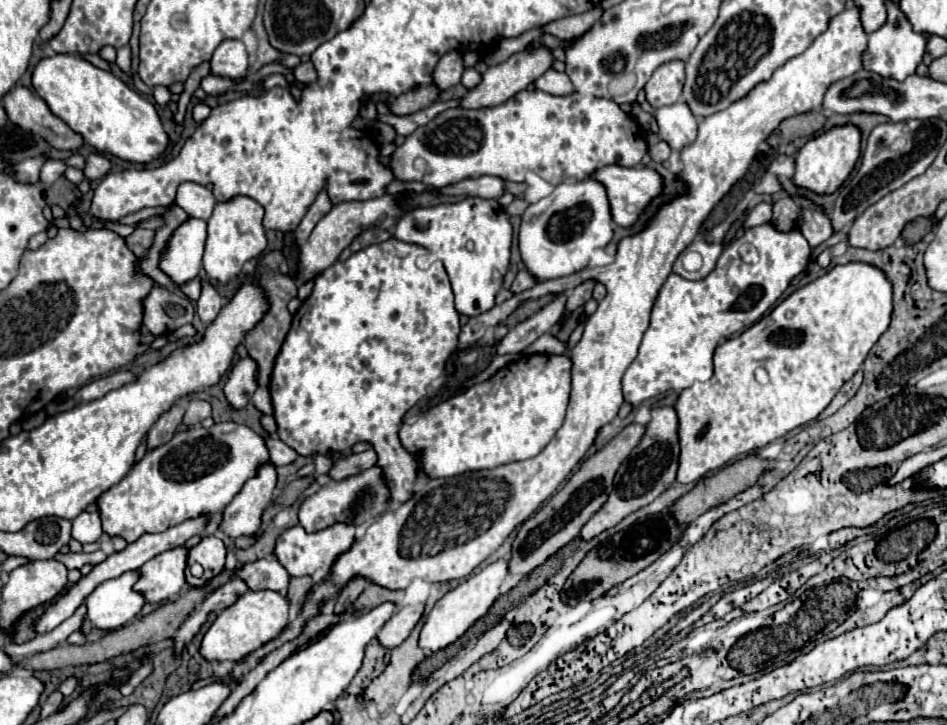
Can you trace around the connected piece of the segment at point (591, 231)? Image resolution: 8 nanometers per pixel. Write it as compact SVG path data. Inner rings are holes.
M588 178L582 182L562 182L554 192L522 214L518 232L518 248L522 262L538 280L564 278L588 266L596 248L604 248L612 240L612 216L606 190L600 182Z

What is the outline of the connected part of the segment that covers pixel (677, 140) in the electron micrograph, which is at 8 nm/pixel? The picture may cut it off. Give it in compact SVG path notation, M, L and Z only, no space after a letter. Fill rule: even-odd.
M682 100L658 108L656 122L660 128L660 136L670 144L672 150L680 150L692 144L696 138L696 118Z

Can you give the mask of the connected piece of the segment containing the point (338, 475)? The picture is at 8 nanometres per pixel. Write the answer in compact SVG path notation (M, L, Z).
M366 450L366 452L360 452L360 454L350 454L350 456L344 456L340 460L334 462L334 466L330 468L328 476L334 478L334 480L344 480L352 474L358 474L370 466L376 464L376 452L374 450Z

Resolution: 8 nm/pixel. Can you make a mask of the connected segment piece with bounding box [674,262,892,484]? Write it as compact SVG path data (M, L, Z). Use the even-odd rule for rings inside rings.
M850 262L850 264L844 264L844 266L836 266L832 268L830 272L826 272L824 276L816 278L814 282L806 284L804 288L796 290L794 294L790 294L784 302L780 302L770 314L766 314L764 318L760 318L756 324L752 324L748 330L744 330L738 338L728 338L724 340L722 344L716 346L716 352L714 352L714 376L708 380L708 382L702 382L702 384L694 384L686 390L680 392L676 404L674 404L674 410L678 414L678 438L680 438L680 456L678 456L678 474L676 474L676 480L680 484L690 484L690 482L696 482L700 480L702 476L706 476L708 472L712 470L718 470L722 466L726 466L730 460L742 456L742 454L750 454L762 446L766 446L768 442L784 436L786 432L814 420L830 402L832 398L836 396L836 392L842 388L844 382L848 382L856 370L862 366L862 362L866 360L870 348L876 344L876 340L882 336L882 332L886 332L888 324L890 324L890 314L892 314L892 284L888 282L888 278L884 276L882 270L878 270L876 266L870 266L870 264L862 264L862 262ZM762 366L768 370L768 384L758 384L756 378L754 378L754 370Z

